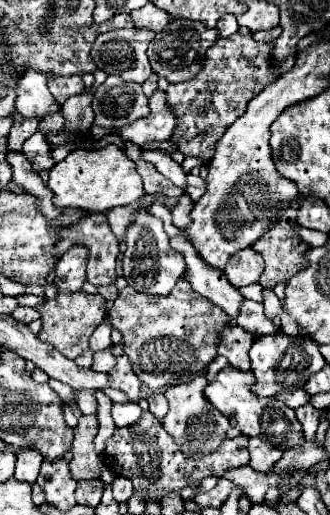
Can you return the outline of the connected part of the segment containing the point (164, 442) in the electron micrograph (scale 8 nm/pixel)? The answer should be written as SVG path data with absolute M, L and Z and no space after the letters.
M146 411L136 423L128 427L118 427L114 431L114 435L106 441L104 459L106 459L106 467L114 475L124 475L132 481L136 493L158 495L160 499L168 493L180 493L186 485L200 483L204 477L210 477L210 475L222 477L228 469L246 465L248 463L248 437L240 435L236 439L224 439L218 451L204 455L204 457L188 459L182 451L178 451L178 445L164 431L162 423Z

